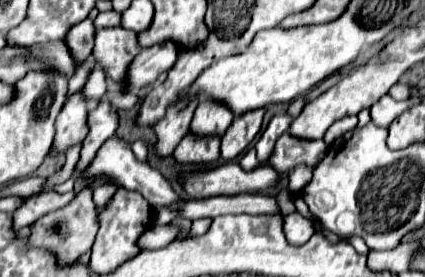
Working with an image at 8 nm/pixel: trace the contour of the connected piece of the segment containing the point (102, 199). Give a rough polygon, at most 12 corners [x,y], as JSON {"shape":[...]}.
{"shape":[[100,184],[94,188],[94,202],[100,210],[116,194],[114,184]]}

